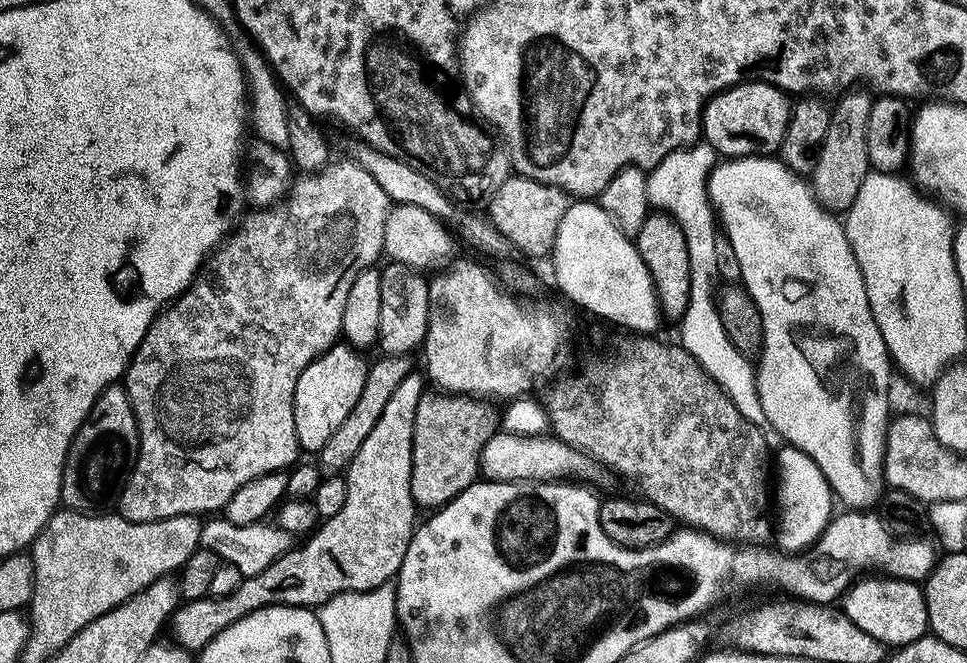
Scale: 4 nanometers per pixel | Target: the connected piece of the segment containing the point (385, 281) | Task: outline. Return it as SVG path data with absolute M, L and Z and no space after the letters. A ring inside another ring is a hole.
M385 263L381 276L381 318L378 321L379 351L385 356L408 356L419 349L426 338L430 318L430 294L425 277L405 264Z

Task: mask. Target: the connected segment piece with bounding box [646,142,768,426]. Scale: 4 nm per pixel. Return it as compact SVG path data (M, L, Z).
M697 142L691 144L688 148L680 148L677 152L671 152L662 162L658 162L656 168L647 173L646 194L648 195L649 205L653 209L663 210L678 222L682 234L686 234L686 251L689 254L689 272L690 272L690 294L689 305L686 306L686 314L678 321L680 328L680 337L678 343L680 347L685 348L693 358L700 363L702 370L718 382L718 386L738 406L738 414L742 414L750 422L764 426L768 419L762 410L762 402L758 398L758 386L756 385L756 368L749 357L744 356L735 348L734 343L730 342L726 334L726 329L722 324L722 318L719 316L717 308L717 293L715 290L718 285L717 256L715 251L715 238L718 235L718 217L712 207L712 199L708 197L708 179L711 176L713 168L718 163L718 154L708 145L707 142Z

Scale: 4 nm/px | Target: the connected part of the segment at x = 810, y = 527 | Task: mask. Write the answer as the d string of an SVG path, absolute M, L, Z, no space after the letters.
M789 444L783 445L775 453L774 472L774 498L775 501L776 498L778 500L778 530L780 532L774 542L785 553L798 554L819 540L822 530L831 520L834 514L832 490L822 470L818 469L818 464L804 451Z

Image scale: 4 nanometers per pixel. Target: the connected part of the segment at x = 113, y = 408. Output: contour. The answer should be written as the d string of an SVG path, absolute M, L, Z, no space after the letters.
M123 383L111 384L90 410L84 425L76 432L64 463L60 498L65 508L76 512L96 512L99 504L119 497L126 486L140 453L140 435L128 391Z

